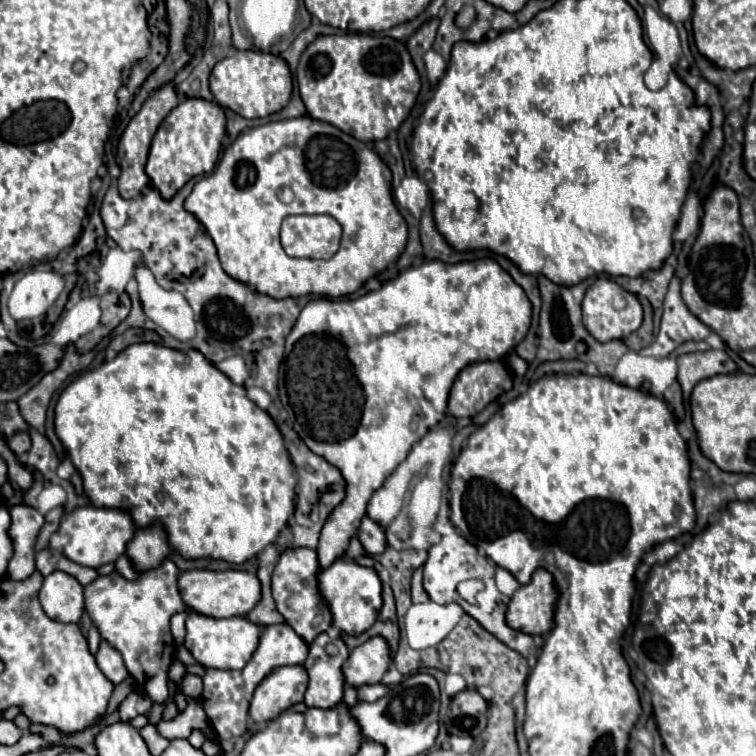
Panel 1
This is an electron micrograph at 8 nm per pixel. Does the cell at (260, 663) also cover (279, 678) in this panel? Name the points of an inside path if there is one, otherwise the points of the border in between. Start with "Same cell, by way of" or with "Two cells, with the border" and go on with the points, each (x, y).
Two cells, with the border (251, 723), (248, 715), (250, 701), (262, 679), (278, 667), (303, 665)

